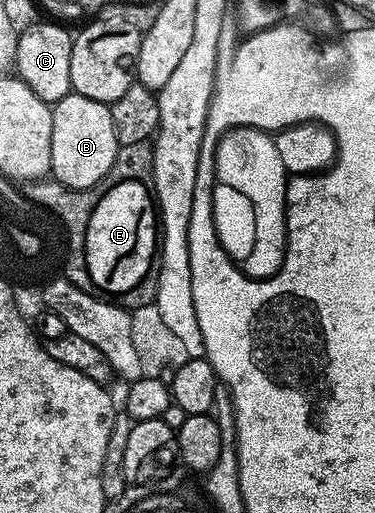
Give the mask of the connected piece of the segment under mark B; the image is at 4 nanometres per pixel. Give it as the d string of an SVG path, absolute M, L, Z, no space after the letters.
M69 93L52 106L52 160L50 169L53 177L64 183L68 188L92 188L110 173L112 164L118 155L116 140L116 124L112 124L112 112L105 102L88 100L88 96Z

